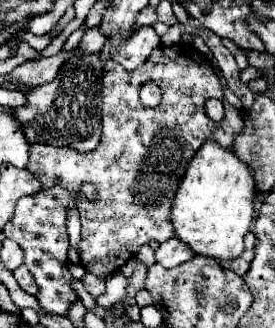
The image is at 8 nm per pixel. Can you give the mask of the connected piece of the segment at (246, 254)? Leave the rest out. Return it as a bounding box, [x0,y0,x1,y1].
[221,251,253,275]

